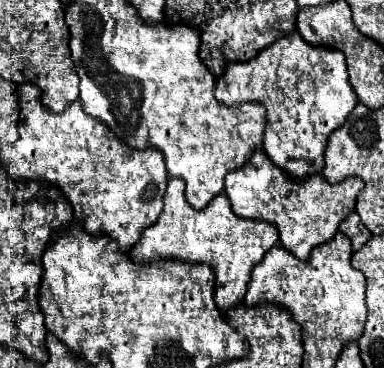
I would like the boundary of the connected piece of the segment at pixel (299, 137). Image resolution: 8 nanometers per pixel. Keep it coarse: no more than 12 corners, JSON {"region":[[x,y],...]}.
{"region":[[297,31],[229,63],[215,99],[265,105],[263,149],[323,171],[359,103],[345,55]]}

